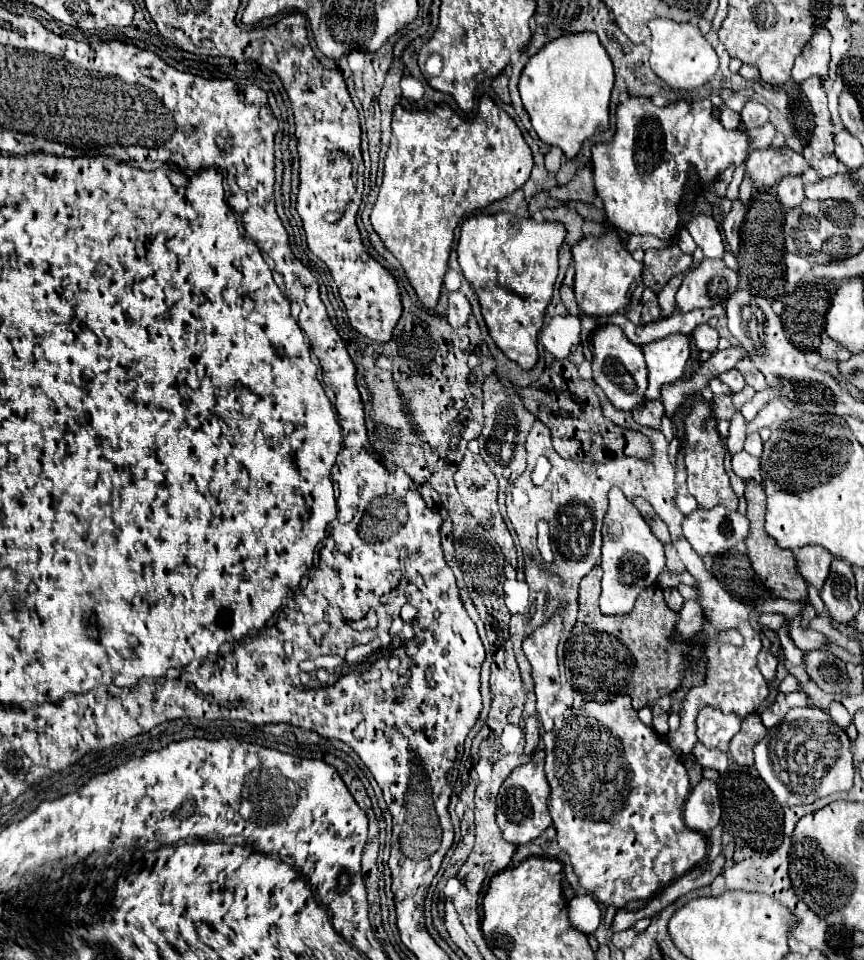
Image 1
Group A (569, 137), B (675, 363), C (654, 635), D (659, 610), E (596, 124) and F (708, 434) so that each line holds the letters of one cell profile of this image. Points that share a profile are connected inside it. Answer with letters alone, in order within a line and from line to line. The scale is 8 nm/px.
A E
B
C D
F

